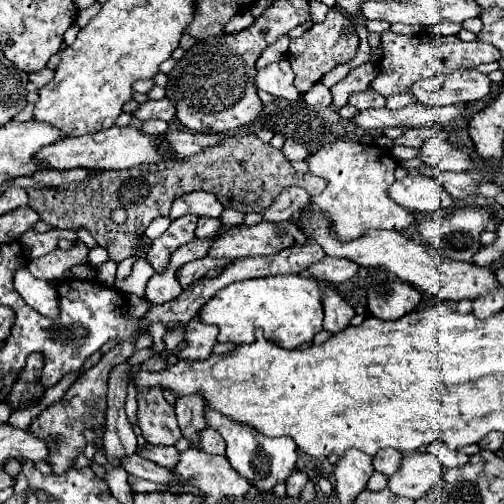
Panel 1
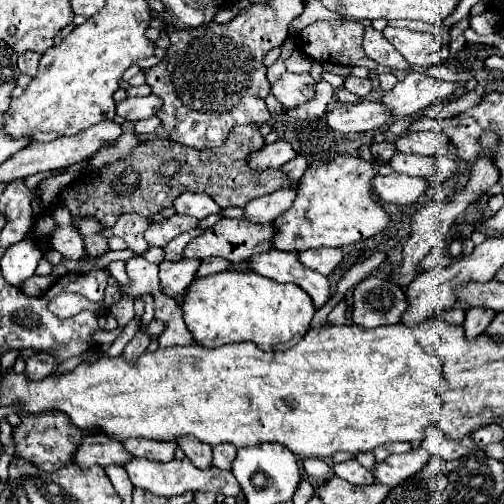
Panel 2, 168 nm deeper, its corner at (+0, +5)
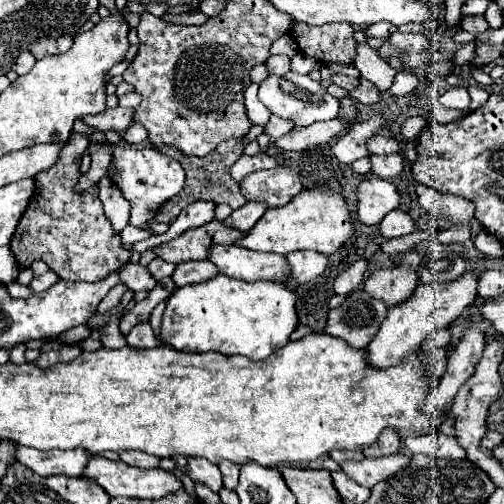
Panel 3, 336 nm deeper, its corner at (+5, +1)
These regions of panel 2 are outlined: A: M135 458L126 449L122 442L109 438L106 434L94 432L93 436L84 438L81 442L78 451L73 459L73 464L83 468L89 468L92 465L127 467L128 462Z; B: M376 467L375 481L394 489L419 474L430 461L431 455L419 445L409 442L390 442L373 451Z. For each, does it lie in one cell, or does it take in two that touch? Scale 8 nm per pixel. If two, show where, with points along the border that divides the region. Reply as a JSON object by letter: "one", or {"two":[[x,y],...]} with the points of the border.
{"A":"one","B":{"two":[[414,447],[404,452],[388,455],[382,461],[376,462]]}}

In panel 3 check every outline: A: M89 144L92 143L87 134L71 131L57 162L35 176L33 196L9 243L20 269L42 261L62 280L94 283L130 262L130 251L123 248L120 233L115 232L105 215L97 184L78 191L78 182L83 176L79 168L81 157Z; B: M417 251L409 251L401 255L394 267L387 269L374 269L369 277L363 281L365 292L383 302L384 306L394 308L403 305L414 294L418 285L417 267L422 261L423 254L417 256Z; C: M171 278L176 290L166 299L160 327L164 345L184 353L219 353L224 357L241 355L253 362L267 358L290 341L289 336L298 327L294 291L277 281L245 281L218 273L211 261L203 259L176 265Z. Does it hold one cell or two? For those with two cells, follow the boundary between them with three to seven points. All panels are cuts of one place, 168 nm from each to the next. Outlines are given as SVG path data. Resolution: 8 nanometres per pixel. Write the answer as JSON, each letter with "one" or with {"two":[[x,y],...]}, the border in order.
{"A":"one","B":"one","C":{"two":[[218,273],[202,281],[196,281],[176,288]]}}

